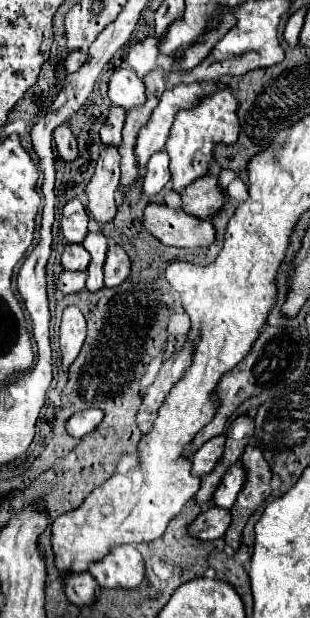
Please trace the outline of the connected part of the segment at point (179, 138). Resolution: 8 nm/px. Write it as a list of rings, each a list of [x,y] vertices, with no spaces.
[[[221,90],[213,96],[203,98],[201,104],[191,112],[179,112],[173,122],[167,146],[165,146],[165,150],[171,158],[169,170],[173,176],[173,180],[171,180],[173,190],[181,192],[191,182],[195,182],[199,176],[205,176],[209,172],[209,164],[213,160],[213,150],[219,144],[231,146],[233,142],[237,142],[237,134],[239,134],[237,100],[231,90]]]

